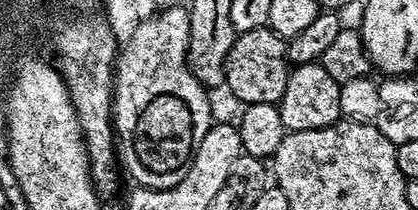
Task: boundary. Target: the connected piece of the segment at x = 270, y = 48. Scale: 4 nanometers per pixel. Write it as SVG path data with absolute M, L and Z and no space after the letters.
M267 25L253 31L237 33L234 44L226 56L224 86L240 104L278 104L282 92L286 92L286 80L290 73L288 44L279 38Z

